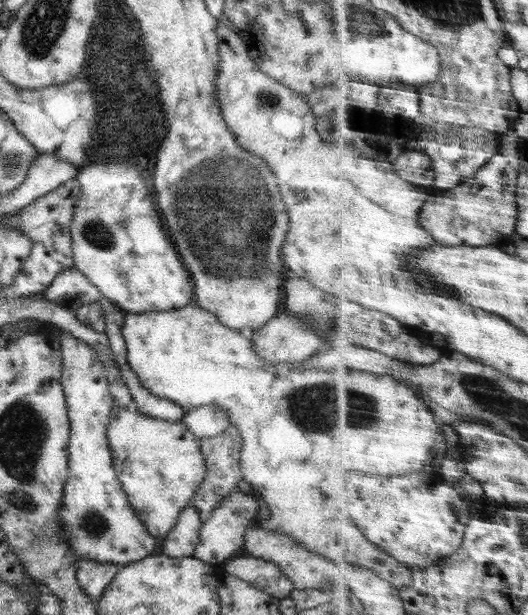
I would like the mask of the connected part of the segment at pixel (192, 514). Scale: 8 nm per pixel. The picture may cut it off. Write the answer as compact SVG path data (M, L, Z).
M189 503L175 523L172 532L165 537L161 554L170 557L193 557L193 551L199 542L199 532L202 528L203 516L193 503Z

